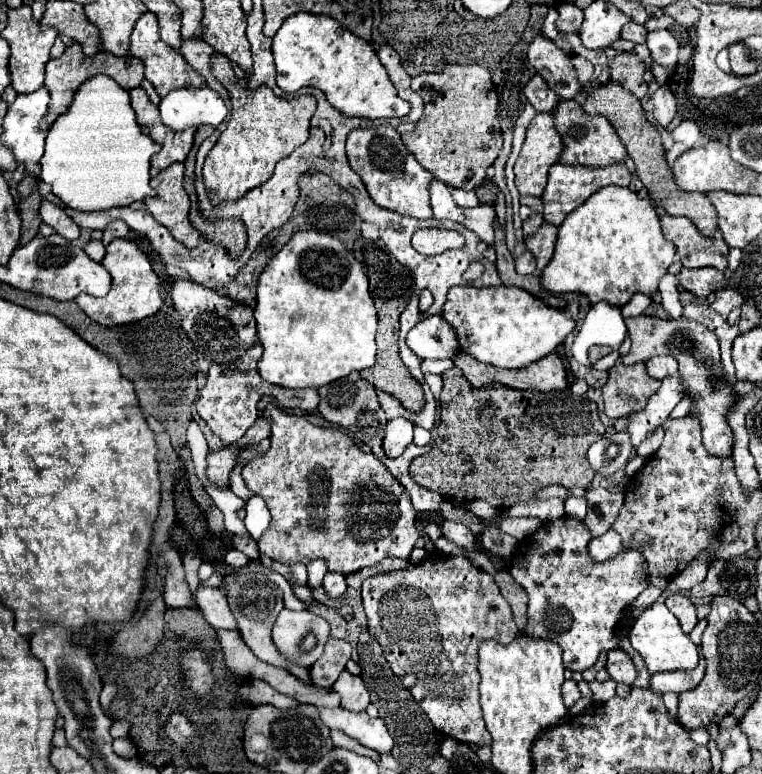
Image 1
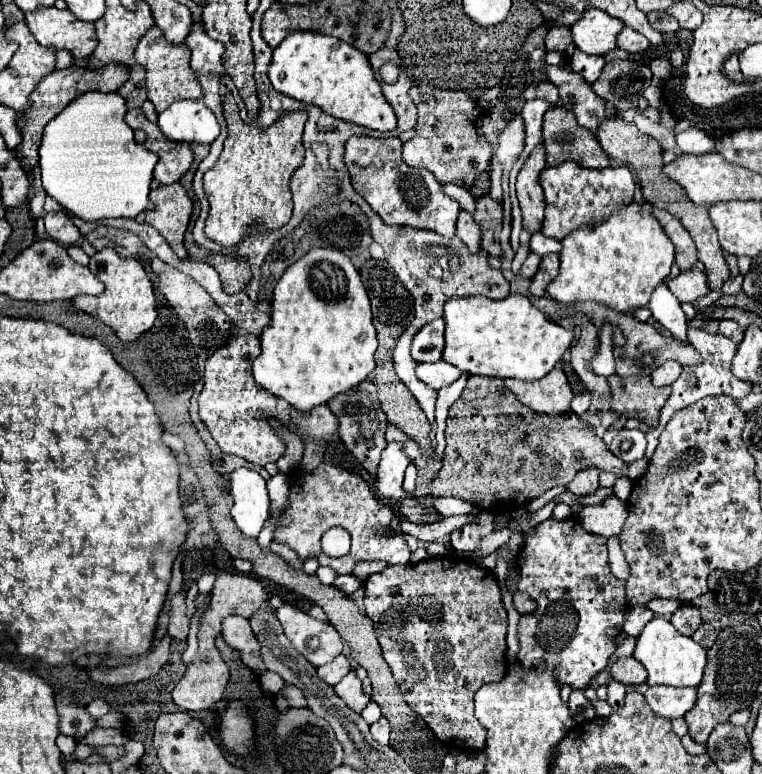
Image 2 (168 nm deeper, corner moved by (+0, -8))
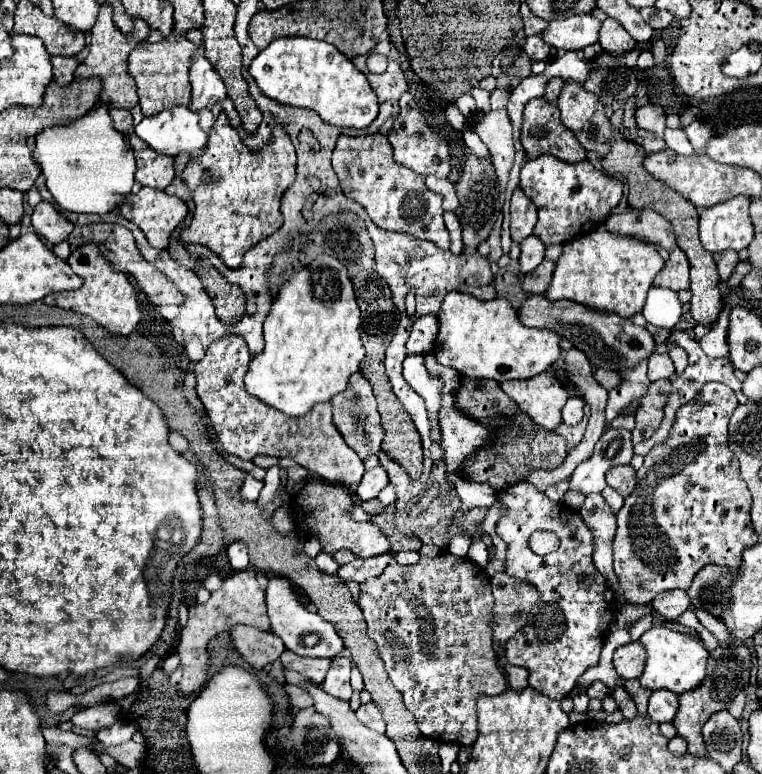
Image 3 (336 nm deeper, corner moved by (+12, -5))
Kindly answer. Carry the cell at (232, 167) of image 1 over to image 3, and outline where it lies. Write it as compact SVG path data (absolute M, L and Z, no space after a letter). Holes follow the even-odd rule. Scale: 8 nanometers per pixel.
M221 111L213 129L209 131L209 143L207 143L203 155L193 159L191 167L187 167L183 171L183 181L187 183L187 187L193 193L195 213L193 213L191 225L181 231L181 239L185 243L201 243L201 245L209 247L211 251L215 251L229 267L239 267L243 253L249 247L253 247L257 241L269 237L271 233L275 233L281 227L283 217L279 211L279 203L281 203L283 191L295 179L295 163L297 163L295 149L291 145L289 135L285 133L285 129L281 125L277 125L273 129L273 137L269 139L269 143L265 143L259 151L251 151L241 141L235 127L229 123L227 113Z

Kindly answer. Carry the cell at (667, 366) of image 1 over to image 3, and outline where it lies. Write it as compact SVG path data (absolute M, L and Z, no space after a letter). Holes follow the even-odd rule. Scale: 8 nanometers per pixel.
M657 351L649 357L649 371L647 377L649 381L659 381L659 379L669 379L675 375L675 367L671 357L665 351Z

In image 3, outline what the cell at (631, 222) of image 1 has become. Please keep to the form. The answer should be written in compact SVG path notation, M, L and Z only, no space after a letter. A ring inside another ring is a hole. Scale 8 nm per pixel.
M599 225L595 233L585 233L563 245L545 297L551 301L569 299L587 307L619 313L621 317L631 317L641 311L645 295L663 263L665 261L653 243L609 233L605 231L605 225Z

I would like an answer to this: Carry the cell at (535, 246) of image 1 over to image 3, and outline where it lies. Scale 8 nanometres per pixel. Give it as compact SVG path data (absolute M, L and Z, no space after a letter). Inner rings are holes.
M543 259L543 263L539 267L535 267L531 273L525 275L523 279L523 291L527 295L537 295L537 293L545 293L549 281L551 281L551 275L553 275L553 269L555 269L555 263L549 261L549 259Z

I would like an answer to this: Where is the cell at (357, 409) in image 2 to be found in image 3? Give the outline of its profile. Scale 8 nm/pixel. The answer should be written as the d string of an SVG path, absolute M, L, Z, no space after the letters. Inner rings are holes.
M357 371L351 375L347 389L341 395L335 395L331 399L333 405L333 423L339 429L339 433L343 435L345 443L361 457L365 459L367 455L373 455L381 449L381 441L383 441L383 429L381 429L381 419L377 413L377 401L375 395L371 391L371 385L367 383L367 379Z

